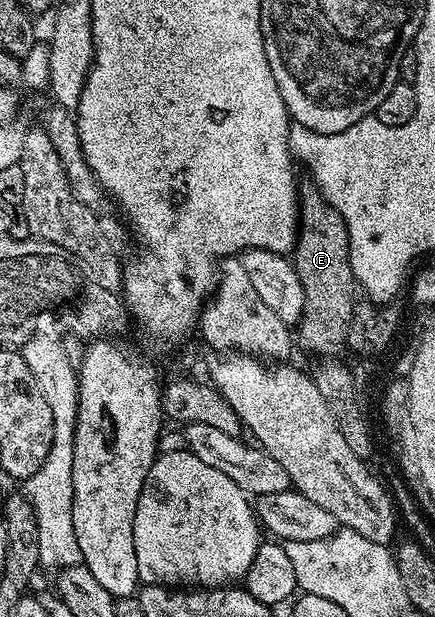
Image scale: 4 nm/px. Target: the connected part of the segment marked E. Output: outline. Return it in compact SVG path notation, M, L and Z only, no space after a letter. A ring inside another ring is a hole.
M301 185L298 190L300 203L300 225L294 251L294 265L296 275L304 289L304 311L298 323L298 342L305 346L312 354L321 354L324 360L336 356L340 345L345 345L347 336L347 325L349 324L349 302L351 301L352 282L348 272L348 264L345 261L345 238L344 228L340 219L321 203L320 197L316 196L316 185Z

